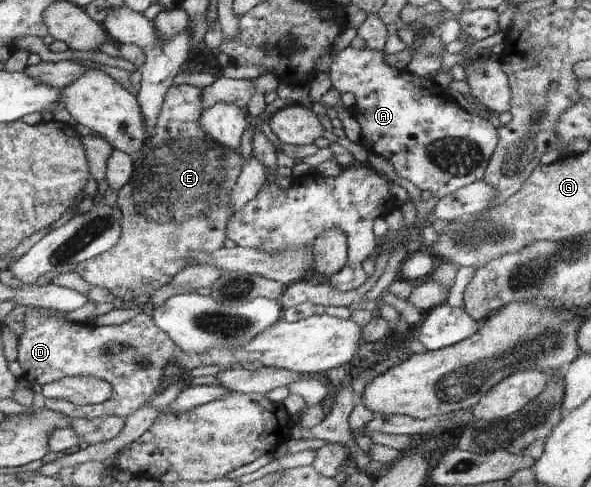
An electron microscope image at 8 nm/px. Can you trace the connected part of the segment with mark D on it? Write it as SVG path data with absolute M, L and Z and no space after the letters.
M36 307L26 310L24 316L24 332L19 335L17 342L17 361L23 370L22 378L32 385L44 385L66 376L95 376L111 384L111 397L102 404L84 406L74 406L74 403L62 404L62 410L66 410L64 414L70 414L74 418L92 420L108 415L125 418L131 415L152 400L152 396L156 394L156 386L160 384L160 372L164 372L164 366L177 355L174 352L176 343L169 333L158 328L158 325L154 324L153 317L144 312L128 321L125 320L122 324L112 326L93 326L70 321L60 311L53 311L47 316Z

